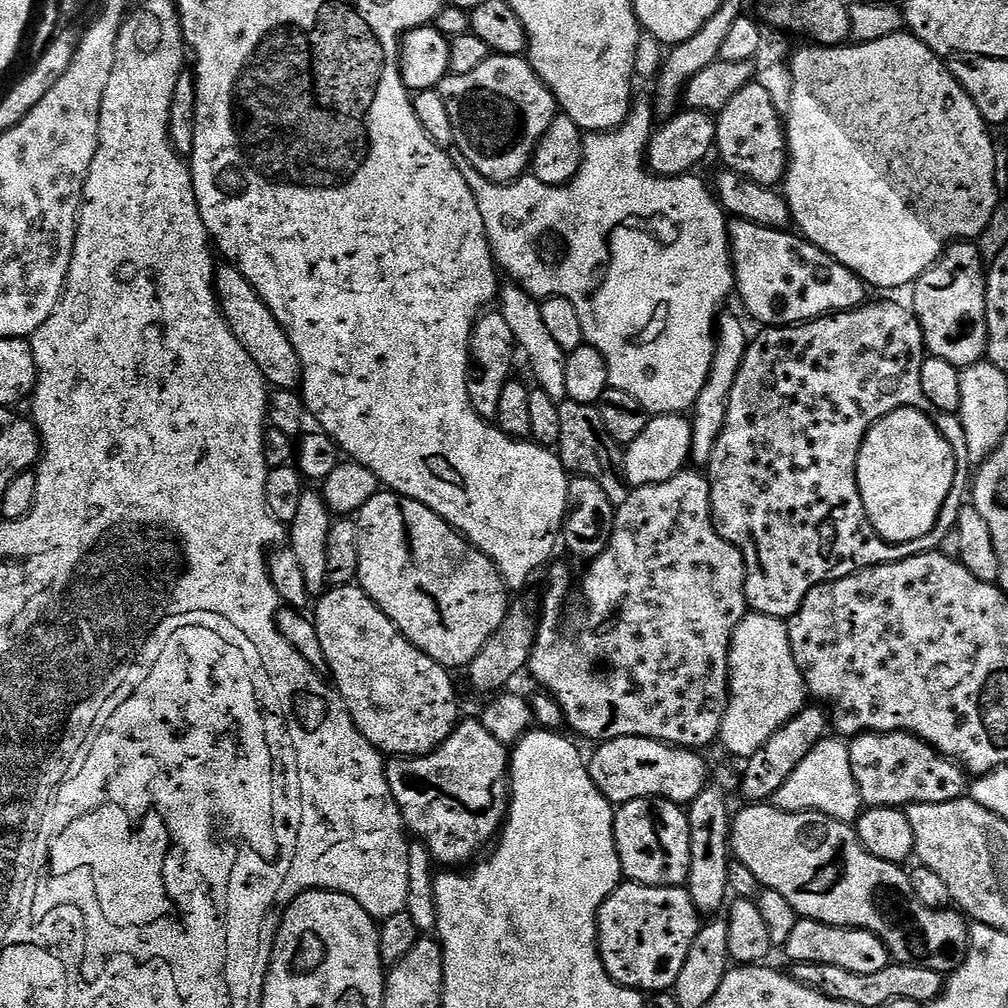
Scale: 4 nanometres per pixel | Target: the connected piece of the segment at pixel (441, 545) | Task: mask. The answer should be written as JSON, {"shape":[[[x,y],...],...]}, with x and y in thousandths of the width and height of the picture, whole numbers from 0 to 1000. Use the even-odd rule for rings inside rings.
{"shape":[[[378,486],[363,498],[351,515],[355,522],[355,579],[381,606],[383,613],[412,643],[445,665],[463,664],[503,613],[506,584],[492,560],[464,539],[431,506],[419,498]]]}

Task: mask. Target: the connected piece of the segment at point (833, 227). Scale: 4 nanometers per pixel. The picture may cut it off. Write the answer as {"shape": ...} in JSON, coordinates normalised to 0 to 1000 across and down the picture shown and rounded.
{"shape":[[[894,30],[883,34],[879,38],[875,38],[871,42],[863,42],[862,44],[849,44],[848,46],[834,46],[831,48],[814,48],[813,46],[801,46],[802,48],[794,48],[787,54],[784,59],[784,66],[786,68],[786,96],[784,97],[784,109],[780,113],[780,134],[782,137],[782,169],[776,180],[776,193],[782,199],[782,210],[786,213],[786,222],[789,229],[798,237],[803,238],[808,244],[812,244],[812,248],[815,248],[819,252],[823,252],[823,256],[827,256],[835,264],[839,264],[848,274],[853,275],[858,283],[869,286],[897,286],[908,282],[909,278],[916,270],[925,265],[932,258],[933,253],[937,251],[937,247],[945,240],[964,240],[971,236],[978,228],[983,216],[990,209],[988,203],[988,147],[984,144],[984,135],[982,125],[974,117],[974,113],[970,109],[970,105],[966,105],[966,101],[962,97],[962,93],[958,93],[958,89],[954,89],[954,85],[946,77],[946,73],[940,68],[939,63],[934,57],[929,55],[927,50],[923,50],[923,46],[919,46],[914,40],[905,35],[900,30]]]}

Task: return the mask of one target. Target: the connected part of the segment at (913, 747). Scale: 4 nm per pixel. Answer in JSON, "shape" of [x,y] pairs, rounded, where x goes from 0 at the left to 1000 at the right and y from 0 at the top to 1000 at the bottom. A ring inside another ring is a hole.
{"shape":[[[856,726],[853,730],[844,731],[843,764],[847,764],[847,776],[851,776],[853,797],[861,802],[900,803],[903,798],[930,798],[946,796],[961,785],[962,770],[952,761],[949,755],[936,750],[930,742],[912,734],[901,726]]]}

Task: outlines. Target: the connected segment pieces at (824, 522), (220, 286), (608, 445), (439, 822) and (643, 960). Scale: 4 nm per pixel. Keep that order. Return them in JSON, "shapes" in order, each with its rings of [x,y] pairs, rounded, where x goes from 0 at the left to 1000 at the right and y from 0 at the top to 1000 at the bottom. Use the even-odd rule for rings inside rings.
{"shapes":[[[[858,300],[853,305],[845,306],[841,310],[827,310],[813,314],[813,317],[804,317],[801,321],[762,323],[754,327],[751,333],[749,330],[745,334],[740,351],[736,355],[736,363],[732,367],[732,375],[728,375],[728,387],[724,387],[720,419],[716,423],[714,439],[711,440],[704,458],[700,461],[700,471],[704,482],[704,494],[706,495],[706,517],[710,520],[714,533],[720,539],[729,542],[738,555],[738,564],[740,565],[738,588],[746,607],[751,607],[757,611],[773,611],[775,613],[788,611],[796,601],[800,589],[804,589],[804,585],[808,585],[813,579],[846,571],[847,568],[854,567],[856,563],[886,560],[916,548],[930,547],[947,529],[950,510],[954,510],[957,499],[962,492],[962,477],[965,475],[966,468],[962,463],[960,447],[958,446],[958,431],[954,427],[951,412],[925,405],[915,387],[915,359],[918,356],[919,346],[915,323],[909,318],[909,312],[904,305],[897,303],[896,306],[893,302]],[[892,405],[910,405],[911,408],[920,410],[923,419],[934,429],[935,435],[938,435],[938,438],[945,443],[946,454],[949,456],[949,466],[946,471],[945,484],[934,504],[933,513],[931,513],[930,520],[927,521],[925,528],[919,533],[911,534],[910,537],[883,540],[868,528],[867,522],[861,516],[859,506],[856,504],[855,490],[852,489],[852,480],[849,477],[849,463],[851,462],[852,446],[860,429],[877,412],[881,412],[884,408]]],[[[233,264],[215,265],[214,295],[218,298],[218,307],[222,309],[222,314],[226,317],[226,322],[232,327],[236,339],[240,339],[244,351],[248,351],[248,355],[252,355],[252,363],[256,363],[256,367],[260,367],[260,371],[267,382],[274,387],[297,386],[300,381],[298,356],[284,331],[284,327],[280,327],[278,320],[272,315],[272,312],[264,304],[264,300],[260,300],[260,296],[252,288],[252,284],[248,284],[246,277]]],[[[563,396],[556,402],[554,415],[558,419],[554,451],[560,463],[568,473],[580,472],[593,478],[593,482],[597,482],[597,487],[601,489],[601,494],[605,494],[611,505],[615,504],[617,498],[621,498],[625,487],[619,469],[619,450],[617,441],[609,438],[609,435],[605,435],[605,430],[601,428],[594,404]]],[[[475,713],[463,714],[453,718],[446,732],[442,732],[440,739],[432,746],[416,752],[389,752],[383,758],[385,779],[397,801],[402,822],[425,840],[430,854],[437,859],[460,859],[463,853],[471,854],[495,830],[504,812],[505,743],[494,736],[494,732],[490,732]]],[[[619,875],[601,890],[591,912],[591,927],[595,931],[595,952],[612,976],[632,981],[639,986],[659,986],[670,981],[673,966],[677,966],[677,958],[681,958],[685,938],[688,938],[688,931],[695,920],[695,906],[691,905],[682,880],[650,881]]]]}

